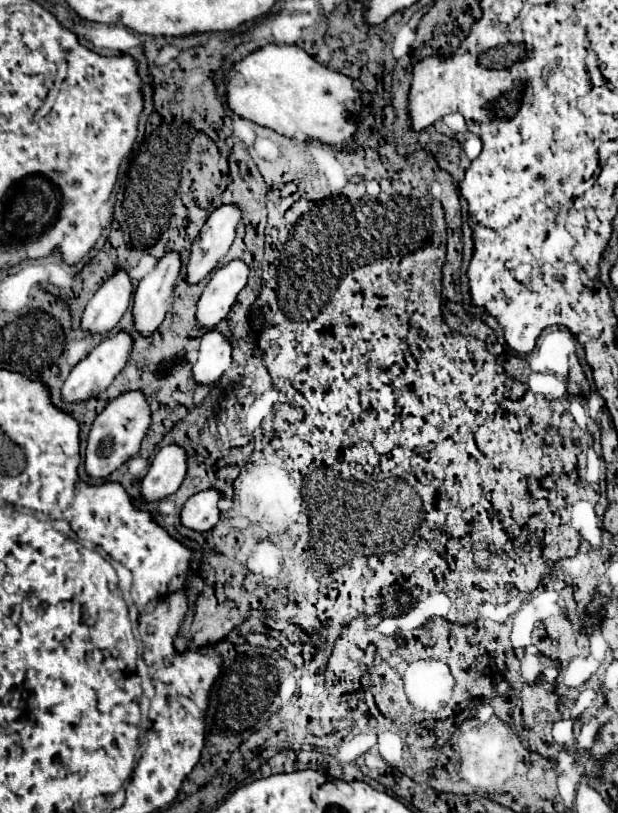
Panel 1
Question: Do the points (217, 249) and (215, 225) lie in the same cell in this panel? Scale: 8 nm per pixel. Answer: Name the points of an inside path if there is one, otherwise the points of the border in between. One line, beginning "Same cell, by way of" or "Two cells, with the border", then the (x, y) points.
Same cell, by way of (216, 237)

